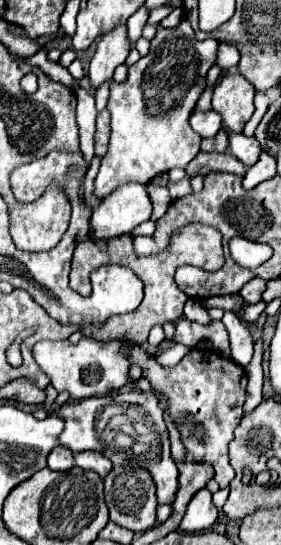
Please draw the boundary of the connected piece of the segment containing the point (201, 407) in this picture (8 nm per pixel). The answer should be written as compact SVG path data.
M117 339L127 355L131 365L141 365L143 375L147 375L151 389L157 399L165 397L165 413L173 419L175 427L181 433L181 441L187 451L187 459L197 459L197 463L209 463L215 469L215 481L221 489L229 487L235 477L233 467L229 465L227 447L233 441L233 431L239 425L243 411L241 405L245 401L247 379L239 365L221 357L213 349L189 351L175 367L161 367L157 357L145 351L137 343L129 343L129 339Z

